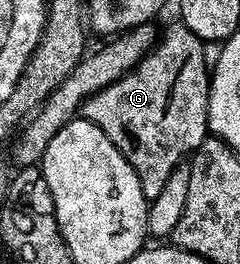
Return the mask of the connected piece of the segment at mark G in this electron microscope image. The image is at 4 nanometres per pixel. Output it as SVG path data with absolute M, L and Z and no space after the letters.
M175 20L164 34L162 31L158 35L155 49L149 51L129 73L83 102L82 117L97 124L97 128L101 128L101 132L113 140L117 152L121 152L121 156L129 160L133 172L137 172L141 192L149 200L161 196L169 176L173 176L175 169L184 165L185 159L194 154L209 136L212 75L209 73L206 49L208 47L203 39L189 32L182 21Z

